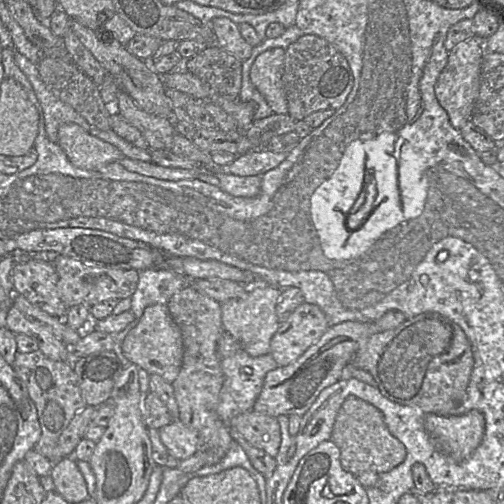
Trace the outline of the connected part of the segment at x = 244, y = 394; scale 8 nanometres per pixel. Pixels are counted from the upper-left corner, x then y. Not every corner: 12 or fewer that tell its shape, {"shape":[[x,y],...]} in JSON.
{"shape":[[243,349],[221,360],[224,382],[217,414],[226,425],[253,409],[270,353]]}

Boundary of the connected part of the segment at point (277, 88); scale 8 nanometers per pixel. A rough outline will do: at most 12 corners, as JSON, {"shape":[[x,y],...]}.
{"shape":[[285,50],[259,54],[250,80],[275,114],[287,114]]}

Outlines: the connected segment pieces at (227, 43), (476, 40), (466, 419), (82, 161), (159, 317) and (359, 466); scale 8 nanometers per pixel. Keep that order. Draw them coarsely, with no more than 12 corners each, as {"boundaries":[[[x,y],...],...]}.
{"boundaries":[[[226,17],[211,21],[217,46],[241,61],[253,47],[239,25]],[[485,39],[458,43],[435,83],[457,130],[470,120]],[[475,409],[426,413],[424,427],[455,462],[482,442],[485,418]],[[74,123],[58,144],[75,167],[95,170],[124,157]],[[166,305],[147,306],[124,356],[172,384],[183,338]],[[348,396],[331,440],[354,476],[406,458],[381,412]]]}

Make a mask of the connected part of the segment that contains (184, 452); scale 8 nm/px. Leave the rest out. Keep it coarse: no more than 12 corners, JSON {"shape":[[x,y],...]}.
{"shape":[[180,419],[158,431],[179,461],[199,450],[197,434]]}

